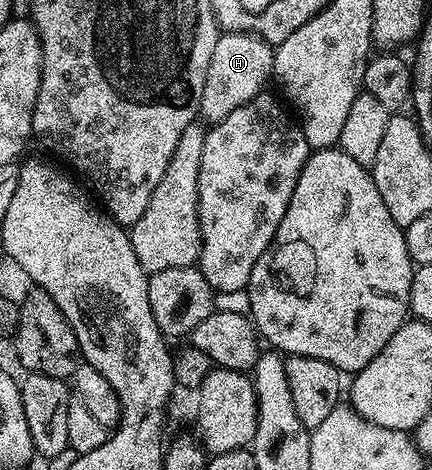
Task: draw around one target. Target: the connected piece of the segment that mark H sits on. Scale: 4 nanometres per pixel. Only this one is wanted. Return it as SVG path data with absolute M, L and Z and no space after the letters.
M220 32L217 47L213 47L213 59L209 59L209 71L205 71L205 87L201 87L199 117L207 123L220 121L237 111L237 107L260 96L264 92L263 84L272 80L274 62L273 46L257 34Z

